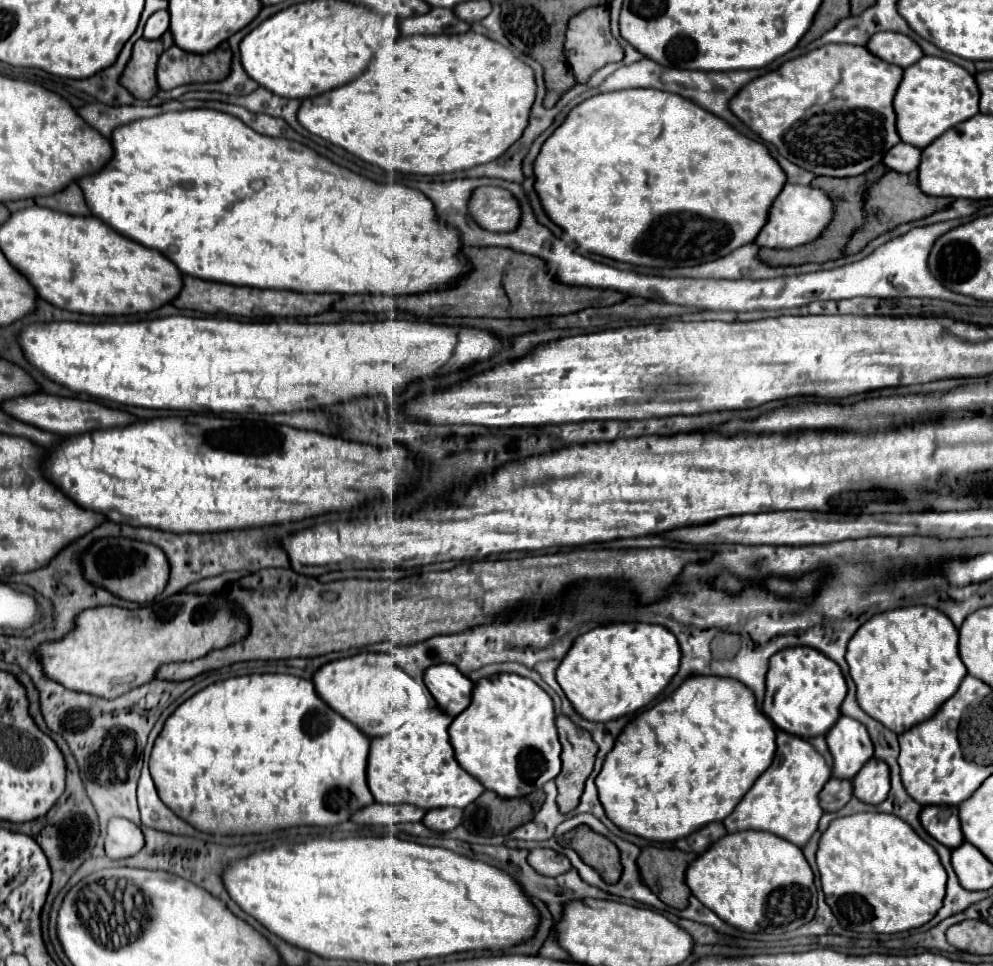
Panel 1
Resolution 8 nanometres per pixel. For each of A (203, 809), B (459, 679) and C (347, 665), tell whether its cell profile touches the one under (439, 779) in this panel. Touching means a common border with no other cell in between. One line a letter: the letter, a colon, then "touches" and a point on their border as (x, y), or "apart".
A: touches (365, 772)
B: touches (446, 713)
C: touches (403, 723)

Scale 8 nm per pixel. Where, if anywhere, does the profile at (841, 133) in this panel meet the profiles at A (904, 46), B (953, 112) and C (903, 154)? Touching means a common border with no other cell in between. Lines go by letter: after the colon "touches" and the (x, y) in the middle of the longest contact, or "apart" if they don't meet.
A: touches (884, 58)
B: touches (894, 108)
C: touches (889, 150)

